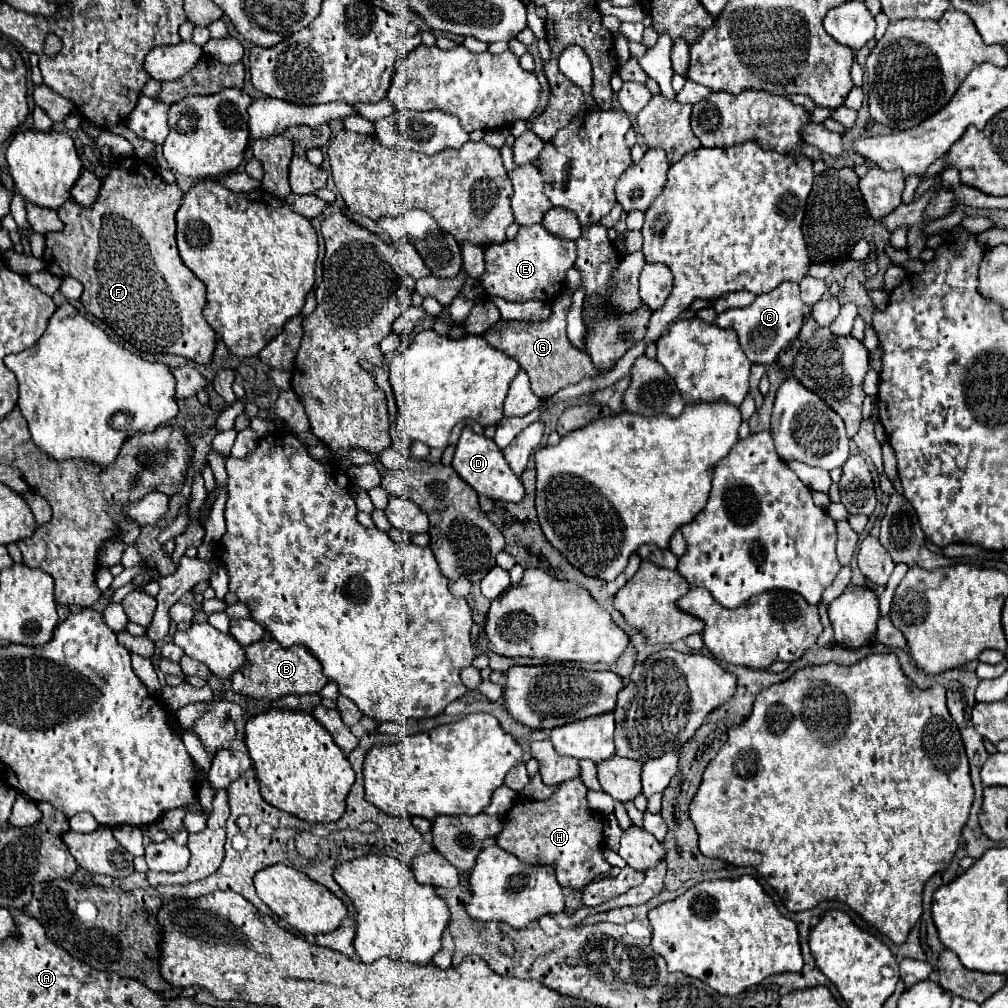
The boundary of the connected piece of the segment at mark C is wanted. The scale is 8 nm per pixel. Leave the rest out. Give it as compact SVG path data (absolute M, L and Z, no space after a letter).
M782 282L776 290L768 294L760 294L750 306L746 308L728 308L722 314L718 314L716 324L720 328L732 328L738 338L740 346L746 352L748 360L754 364L772 364L778 356L778 352L798 336L802 328L802 300L798 284L794 282Z

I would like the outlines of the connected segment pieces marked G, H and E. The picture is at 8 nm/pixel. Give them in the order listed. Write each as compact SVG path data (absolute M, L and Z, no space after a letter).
M564 294L552 304L552 314L548 320L544 322L504 322L500 320L498 324L490 326L484 334L490 346L508 354L520 364L520 368L530 378L532 392L540 398L554 396L558 390L570 384L578 384L586 376L590 378L602 376L598 374L598 368L592 366L592 358L588 358L586 352L576 350L566 336L566 312L570 304L572 304L572 294Z
M572 778L568 782L562 782L556 788L556 792L550 798L546 798L546 800L520 800L506 814L504 830L502 830L502 834L498 834L496 844L500 848L504 848L506 852L514 854L518 860L522 860L526 864L554 866L554 872L556 872L556 878L558 878L560 886L582 890L592 880L596 880L600 876L608 876L612 866L606 862L606 858L602 854L602 846L604 846L602 814L588 806L586 792L588 792L588 788L582 784L582 780L580 778Z
M542 224L520 226L514 240L488 246L484 250L484 262L486 270L480 276L484 296L498 296L510 302L552 302L566 284L566 270L576 262L576 244L572 240L562 240L550 234Z

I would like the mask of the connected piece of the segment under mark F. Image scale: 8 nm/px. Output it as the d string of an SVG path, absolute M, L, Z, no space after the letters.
M120 158L120 160L114 160L114 164L110 166L110 174L108 178L102 180L102 188L100 188L100 196L98 200L84 208L84 206L78 205L73 200L69 199L66 204L62 204L58 208L58 218L64 222L64 230L60 232L50 232L46 236L46 250L44 250L44 268L48 272L52 272L54 276L58 278L64 278L64 276L72 276L76 280L80 280L80 284L84 286L84 292L80 296L80 302L84 304L86 312L96 316L98 320L106 322L120 338L124 338L128 344L132 344L134 348L140 348L140 352L152 352L152 354L176 354L176 356L184 356L188 360L194 360L198 364L210 364L212 360L212 354L214 354L214 348L216 348L216 332L212 330L212 326L206 322L202 310L204 310L204 304L206 304L206 286L184 266L184 262L180 260L178 256L178 248L176 248L176 210L180 208L182 204L182 192L178 188L178 184L166 184L158 172L148 166L146 162L142 162L140 158Z

